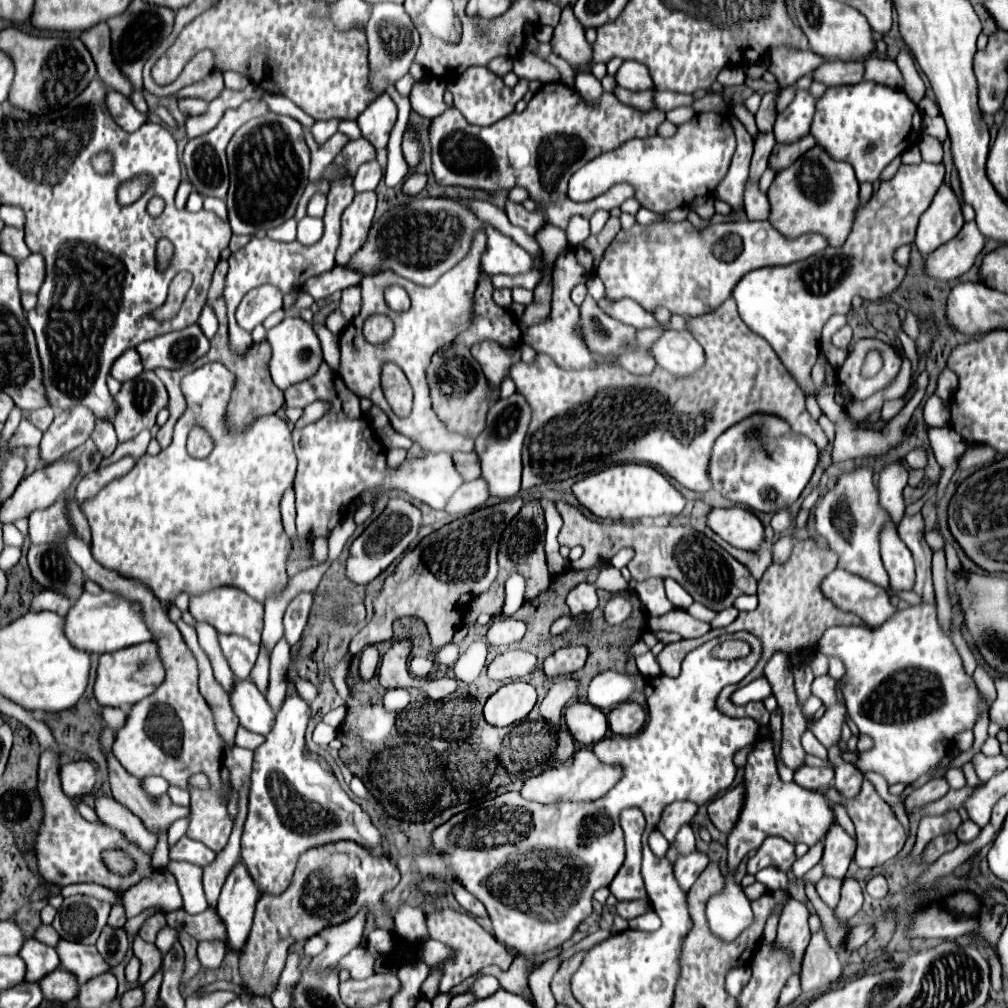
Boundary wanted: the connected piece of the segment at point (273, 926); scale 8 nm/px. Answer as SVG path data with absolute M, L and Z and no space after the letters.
M338 841L334 845L322 845L306 851L298 861L290 887L280 895L264 893L256 903L254 925L244 949L240 951L244 991L248 995L270 999L284 969L286 949L292 943L308 939L328 925L342 925L344 921L356 917L356 913L364 907L368 909L368 915L372 915L374 927L396 935L394 921L386 913L384 893L392 891L398 881L398 869L388 859L376 859L352 841Z

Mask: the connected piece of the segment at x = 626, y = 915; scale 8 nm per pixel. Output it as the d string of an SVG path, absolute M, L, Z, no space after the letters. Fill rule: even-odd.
M638 899L638 901L628 901L628 903L616 903L614 915L630 921L630 919L646 913L646 909L650 909L650 901L648 899Z

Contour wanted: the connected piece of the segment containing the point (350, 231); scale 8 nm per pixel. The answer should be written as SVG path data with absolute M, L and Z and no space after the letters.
M356 193L354 201L342 213L342 243L338 249L338 263L346 263L366 241L376 209L376 193Z

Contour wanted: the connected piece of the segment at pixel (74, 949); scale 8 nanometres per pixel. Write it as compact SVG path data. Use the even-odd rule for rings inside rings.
M60 939L60 943L56 945L56 951L60 955L60 965L70 973L76 973L80 985L108 971L108 961L100 957L94 945L80 945L80 943L70 943Z

